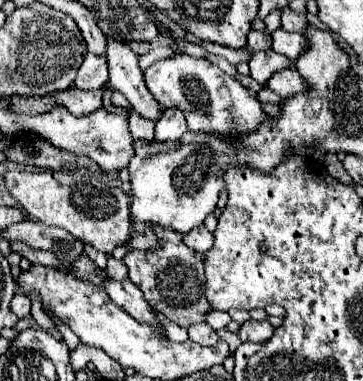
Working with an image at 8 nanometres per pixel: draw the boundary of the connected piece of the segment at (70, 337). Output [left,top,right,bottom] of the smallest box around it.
[50,316,80,350]

